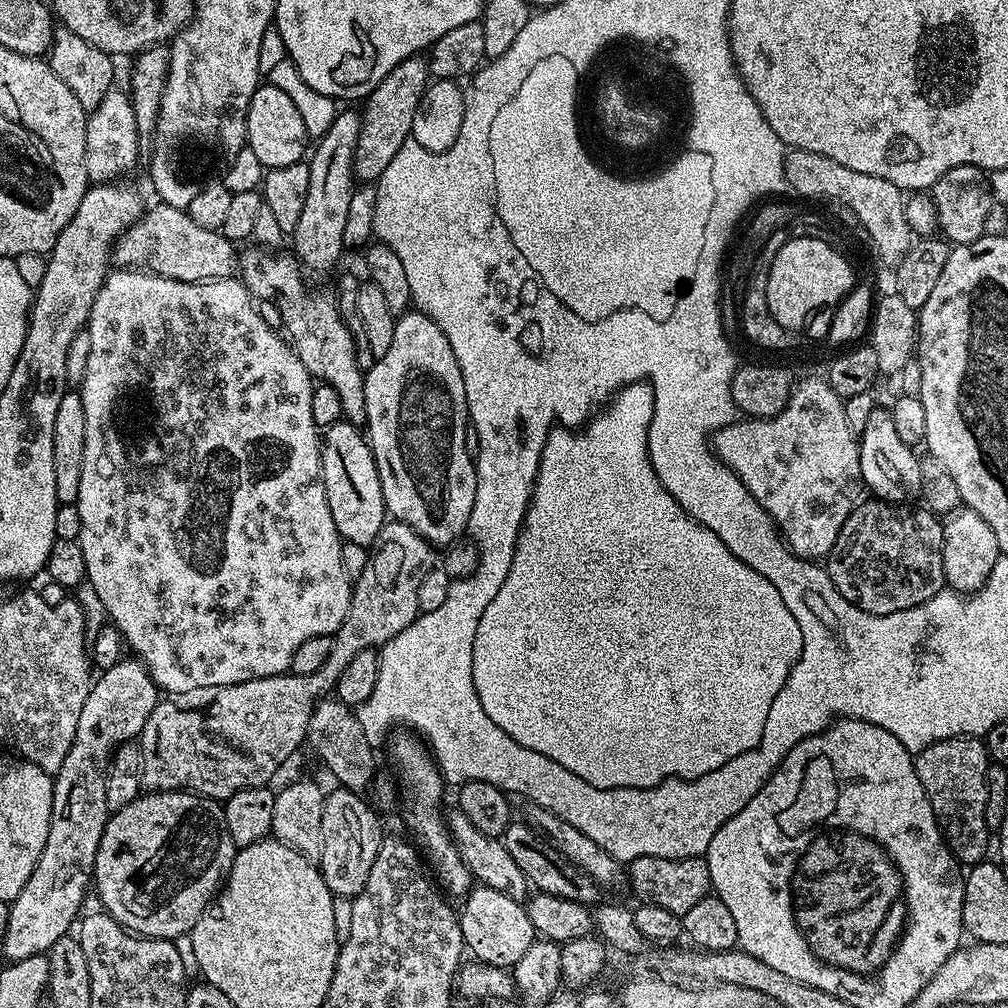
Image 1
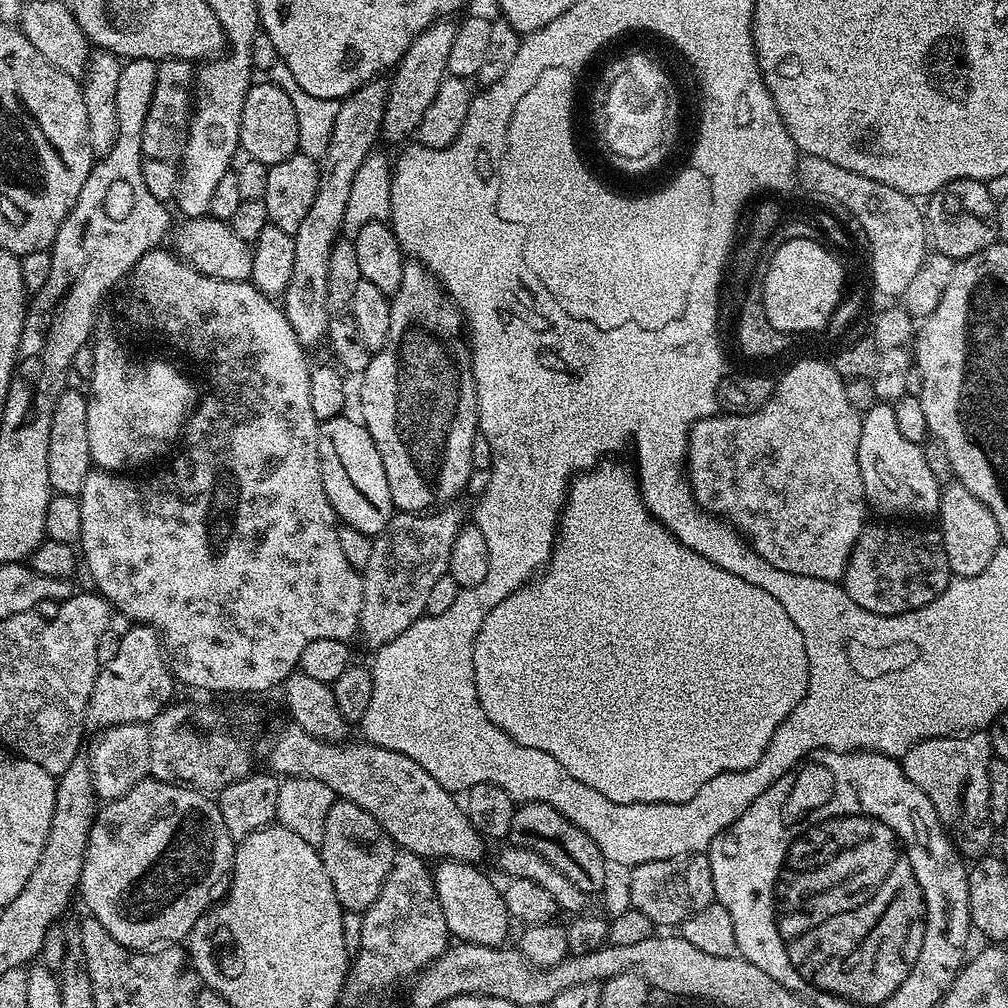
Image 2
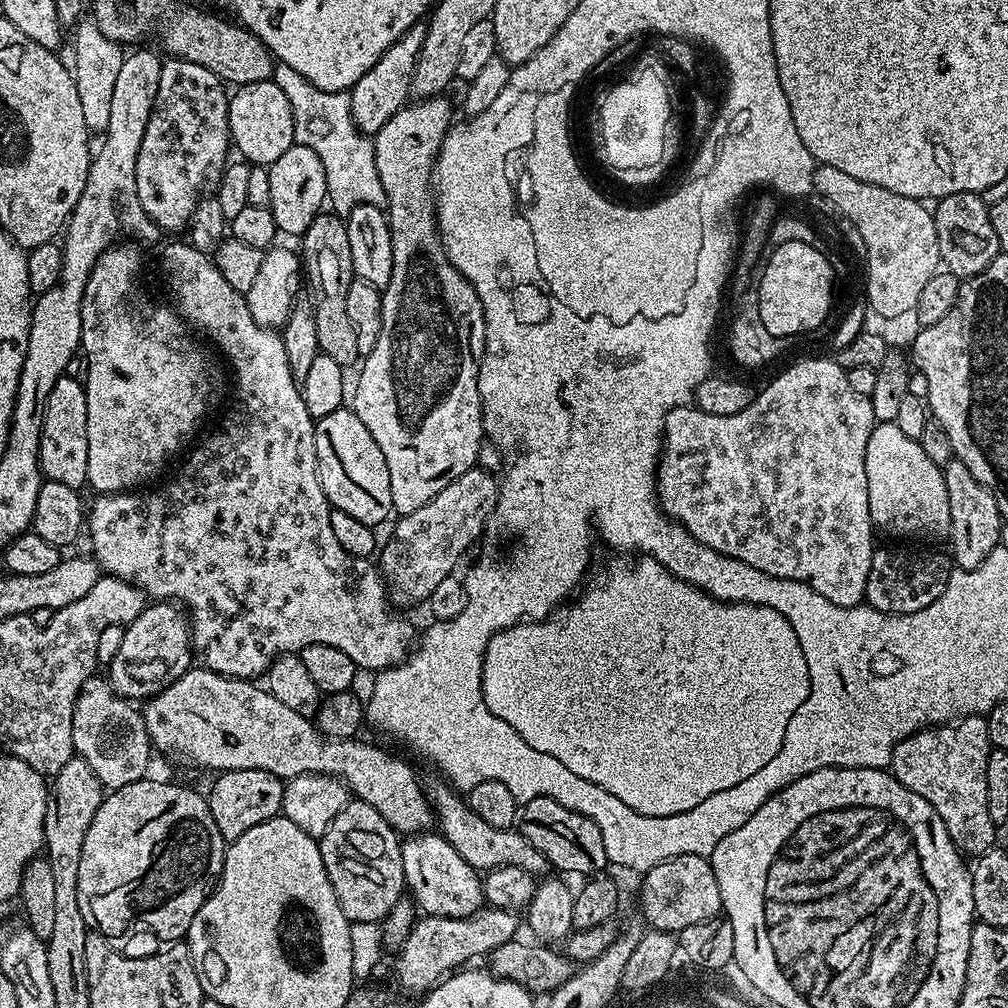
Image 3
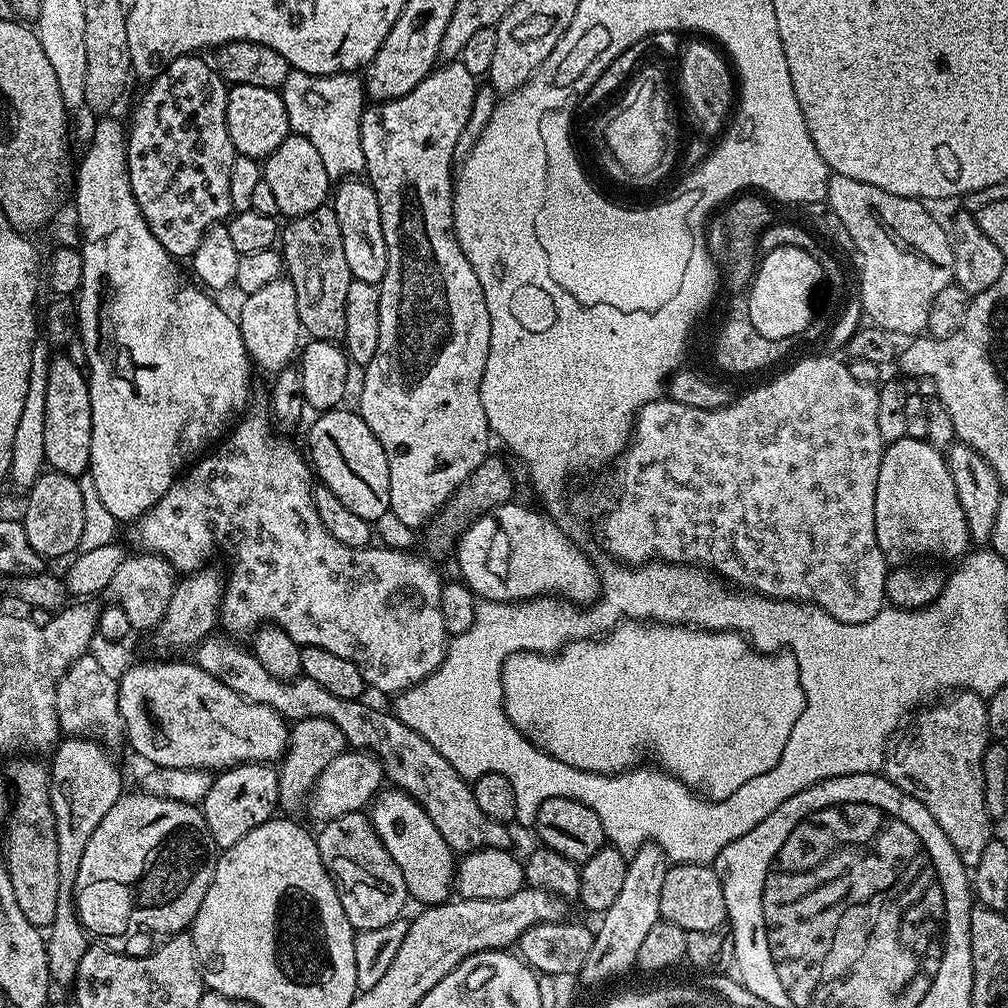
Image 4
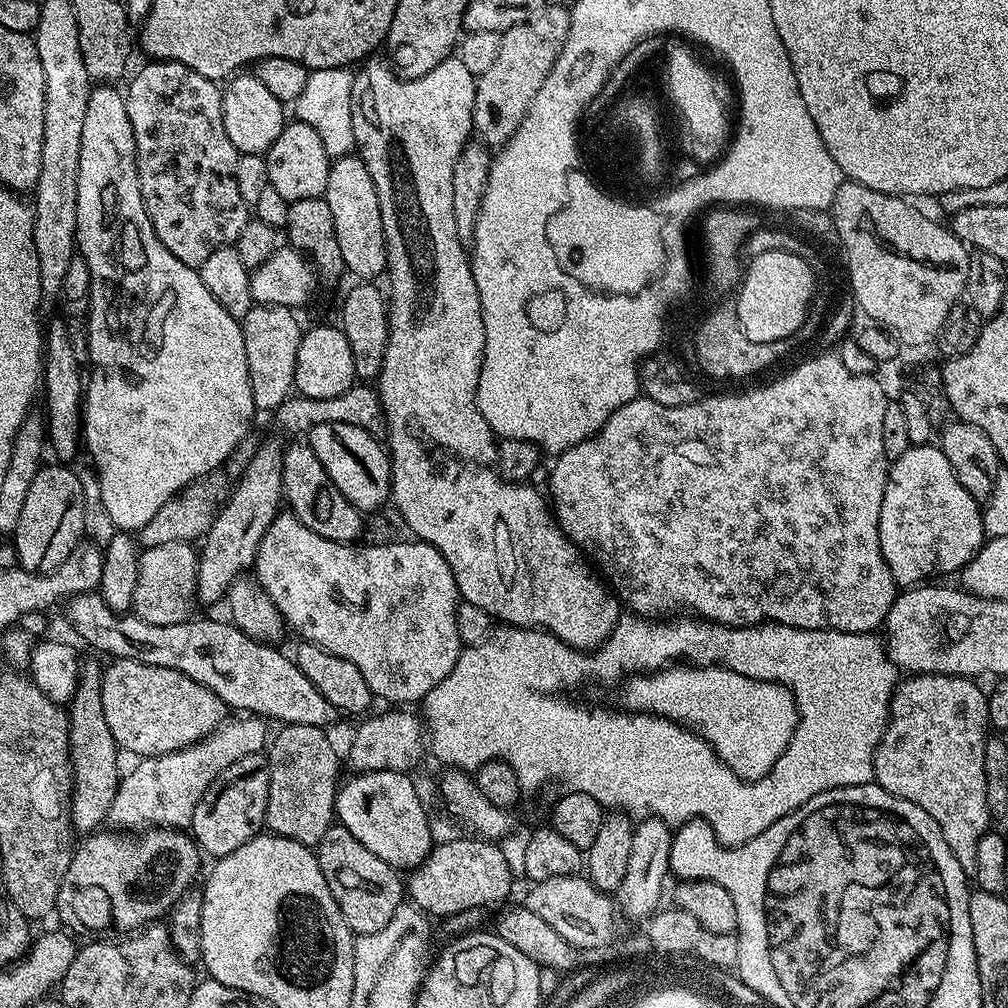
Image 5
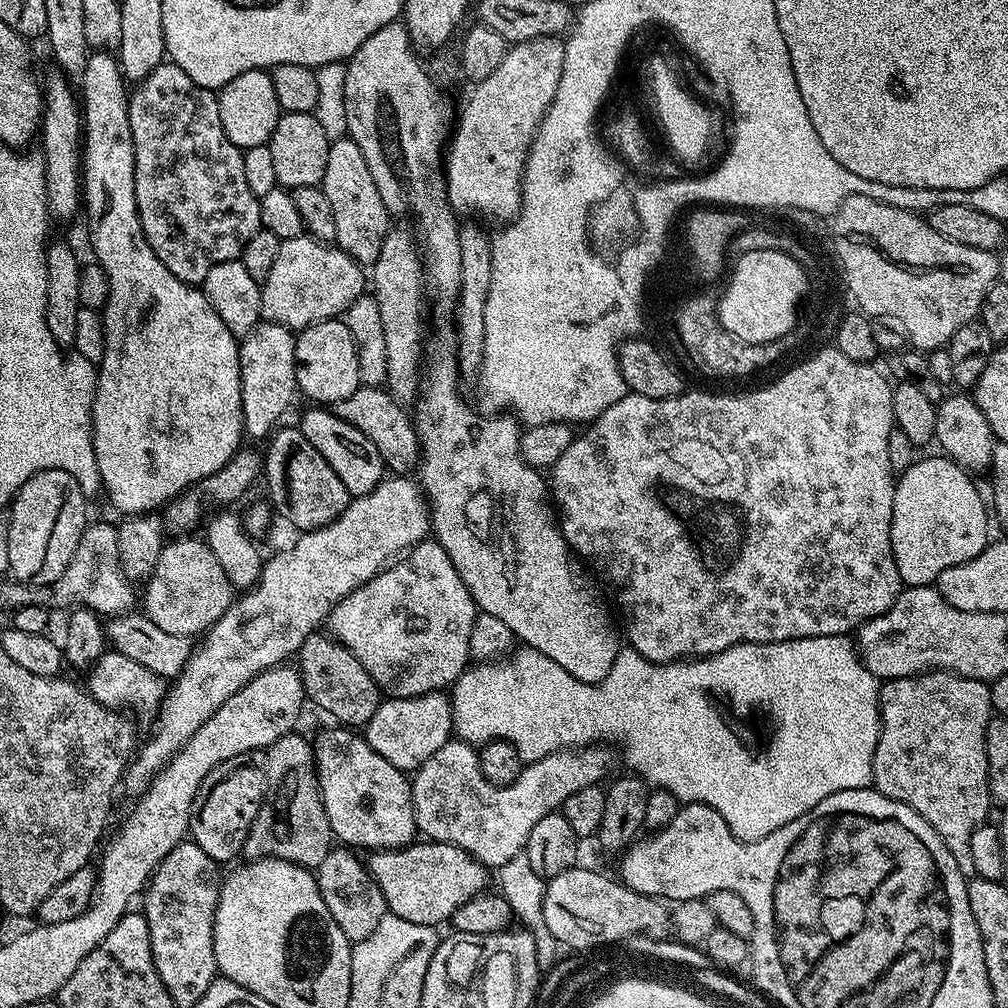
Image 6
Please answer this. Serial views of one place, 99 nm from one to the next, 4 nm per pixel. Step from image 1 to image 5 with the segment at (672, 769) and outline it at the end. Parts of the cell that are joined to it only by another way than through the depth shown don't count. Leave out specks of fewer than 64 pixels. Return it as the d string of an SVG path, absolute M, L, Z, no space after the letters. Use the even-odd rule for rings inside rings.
M676 662L654 672L633 675L629 679L632 681L624 688L623 707L635 713L646 712L661 716L692 729L699 739L711 744L712 751L725 768L744 780L761 780L772 769L774 762L778 762L790 742L792 731L796 729L800 715L796 709L796 700L792 696L792 688L782 684L768 684L766 688L763 680L738 674L715 662L705 665L705 668L691 668L688 662Z

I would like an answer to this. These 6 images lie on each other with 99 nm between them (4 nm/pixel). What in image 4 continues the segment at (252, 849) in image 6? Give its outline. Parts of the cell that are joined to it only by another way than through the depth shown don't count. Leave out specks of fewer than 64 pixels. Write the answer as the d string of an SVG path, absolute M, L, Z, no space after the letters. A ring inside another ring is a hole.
M306 718L305 720L297 720L291 725L288 743L288 750L278 764L279 807L285 808L288 811L285 813L288 814L296 814L292 812L303 813L308 802L308 795L311 794L313 786L318 782L322 770L326 770L326 766L330 766L330 762L334 762L334 758L338 758L338 754L346 751L346 741L342 730L338 730L338 726L334 722L330 722L327 718Z

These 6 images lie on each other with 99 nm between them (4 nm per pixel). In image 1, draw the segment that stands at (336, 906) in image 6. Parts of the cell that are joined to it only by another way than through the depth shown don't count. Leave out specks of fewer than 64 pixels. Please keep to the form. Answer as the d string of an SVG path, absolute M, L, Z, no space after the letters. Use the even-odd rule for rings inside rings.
M336 786L333 789L325 795L322 806L322 850L318 867L333 896L354 898L362 886L366 886L370 866L374 866L374 858L378 858L382 839L380 820L372 813L373 805L368 805L363 795L351 792L349 788Z

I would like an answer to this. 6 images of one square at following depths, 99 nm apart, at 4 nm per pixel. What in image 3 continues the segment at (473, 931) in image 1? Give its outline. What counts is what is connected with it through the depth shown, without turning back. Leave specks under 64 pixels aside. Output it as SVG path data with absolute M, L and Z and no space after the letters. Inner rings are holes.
M412 834L401 843L402 870L404 871L404 883L411 899L429 916L445 916L446 918L460 918L472 916L485 907L484 882L481 873L450 846L444 837L439 834Z

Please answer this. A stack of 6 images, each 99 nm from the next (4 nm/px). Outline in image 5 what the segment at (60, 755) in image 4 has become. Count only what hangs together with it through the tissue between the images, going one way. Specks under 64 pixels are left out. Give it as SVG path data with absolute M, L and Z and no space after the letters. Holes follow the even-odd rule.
M85 659L80 666L76 694L72 697L70 707L67 709L68 753L72 755L72 827L80 834L95 833L107 821L110 802L114 802L114 794L122 779L120 764L116 761L118 745L114 734L110 734L110 725L106 723L106 710L102 710L103 681L102 664L96 660Z

